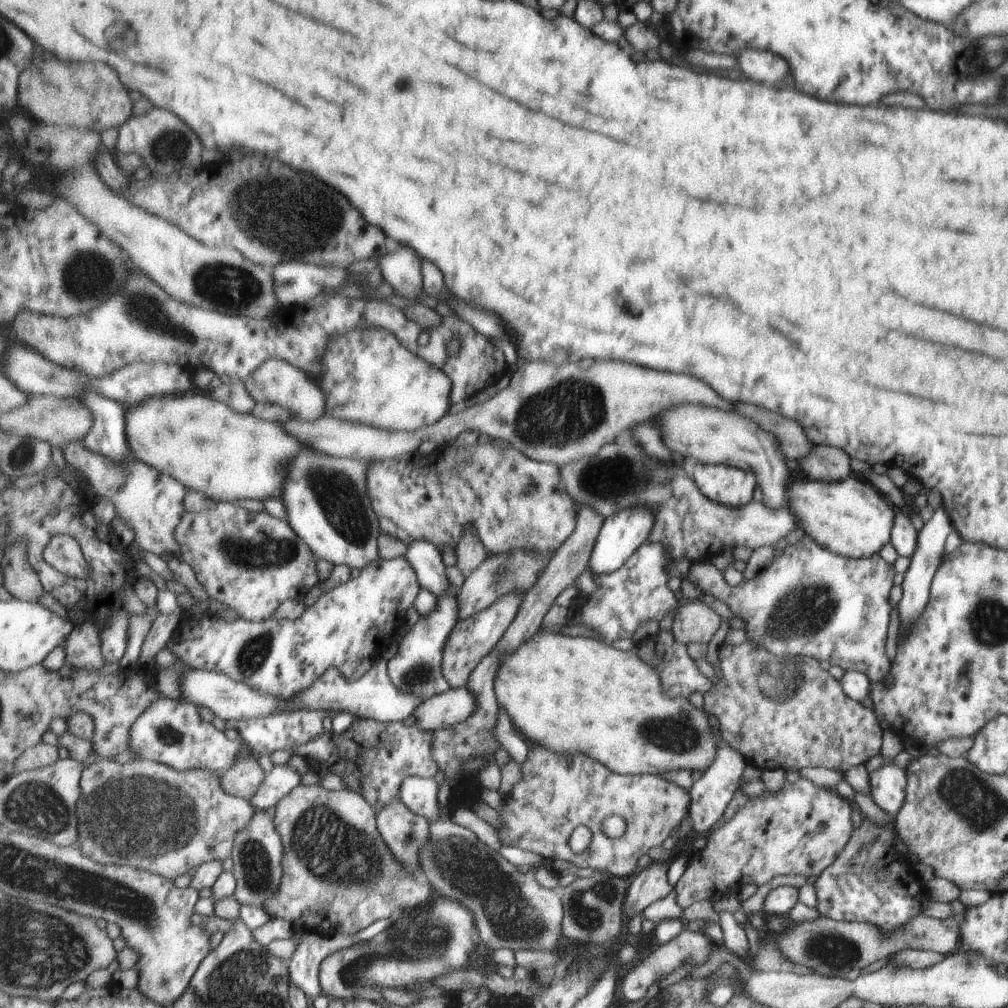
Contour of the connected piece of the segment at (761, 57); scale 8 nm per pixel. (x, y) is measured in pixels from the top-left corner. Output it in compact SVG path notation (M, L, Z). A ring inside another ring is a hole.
M744 50L738 58L740 62L740 68L742 72L750 78L750 80L756 80L756 82L768 82L768 84L774 84L774 82L780 82L788 76L790 68L788 64L770 54L770 52L764 52L757 50Z

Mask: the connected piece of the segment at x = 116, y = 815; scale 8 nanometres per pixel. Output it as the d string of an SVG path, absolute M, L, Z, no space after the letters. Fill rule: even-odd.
M99 757L94 764L84 771L81 782L83 793L79 803L79 820L82 833L81 845L86 850L86 855L91 857L92 860L99 861L100 864L105 865L116 865L118 862L125 862L128 866L135 868L133 865L141 864L144 870L154 870L160 876L169 878L178 878L178 876L182 876L186 872L196 873L197 869L202 867L203 864L231 858L235 849L237 832L246 828L251 823L251 820L255 819L257 810L251 801L225 791L222 775L209 768L184 771L183 769L174 768L172 765L150 759L139 758L128 760L127 763L124 763L124 760L109 760Z

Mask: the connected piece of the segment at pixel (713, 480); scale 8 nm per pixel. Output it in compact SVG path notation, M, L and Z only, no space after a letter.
M701 465L692 472L700 492L717 503L729 507L744 506L752 502L756 488L756 472L737 469L729 465Z

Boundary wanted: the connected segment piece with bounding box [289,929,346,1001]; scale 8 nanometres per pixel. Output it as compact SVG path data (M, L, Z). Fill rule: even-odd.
M298 930L301 942L292 957L291 980L297 987L304 989L313 1001L323 994L320 984L320 968L330 954L346 948L346 944L336 944L336 936Z

